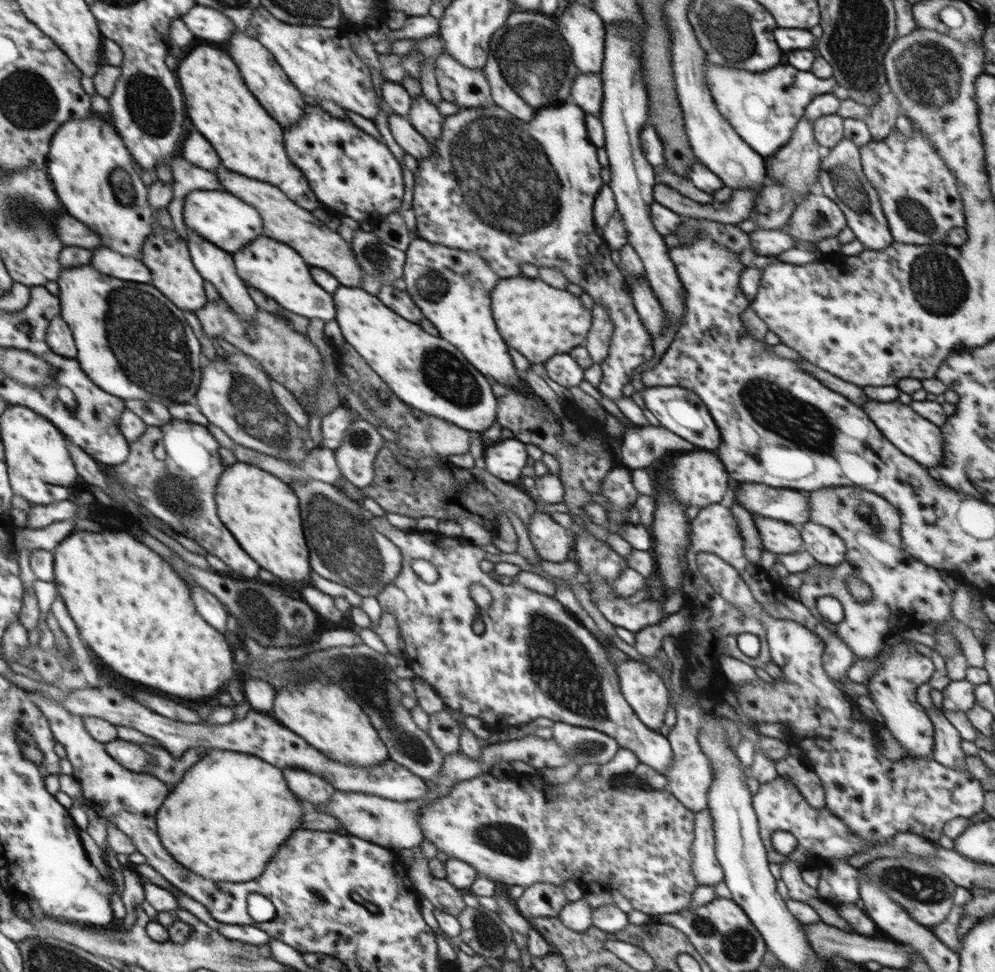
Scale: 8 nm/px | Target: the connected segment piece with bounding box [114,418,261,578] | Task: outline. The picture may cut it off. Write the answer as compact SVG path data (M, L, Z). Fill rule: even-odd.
M172 418L170 423L161 426L148 425L138 440L129 443L128 454L130 456L122 464L114 466L115 473L125 488L133 490L137 496L138 504L149 509L151 514L165 524L169 524L175 532L198 542L209 554L218 557L222 564L226 563L230 567L230 571L242 575L244 578L256 576L258 570L261 569L258 568L258 563L243 550L238 539L227 529L227 526L224 526L219 517L217 485L220 477L223 476L223 470L226 468L222 464L219 447L218 441L207 426Z

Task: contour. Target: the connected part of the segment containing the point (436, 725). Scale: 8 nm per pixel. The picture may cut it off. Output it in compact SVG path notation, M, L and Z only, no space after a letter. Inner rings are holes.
M446 711L429 714L428 732L433 743L446 754L461 752L460 735L462 723Z

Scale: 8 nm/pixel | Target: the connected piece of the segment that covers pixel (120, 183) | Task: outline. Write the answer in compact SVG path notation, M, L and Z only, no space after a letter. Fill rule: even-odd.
M92 114L84 119L66 121L62 125L51 142L46 171L51 181L56 182L56 190L60 190L60 200L64 202L66 212L70 212L74 218L80 218L80 222L88 222L92 230L100 230L100 238L104 238L106 248L140 259L144 242L155 231L152 227L154 212L148 202L149 190L146 190L138 172L134 170L129 149L114 124L108 122L106 117Z

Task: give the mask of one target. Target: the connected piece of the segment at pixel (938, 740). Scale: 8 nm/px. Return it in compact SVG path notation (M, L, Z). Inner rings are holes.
M932 706L926 711L935 728L932 759L948 768L967 771L966 754L961 747L964 741L958 730L944 717L942 710Z

